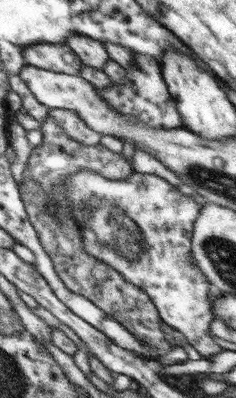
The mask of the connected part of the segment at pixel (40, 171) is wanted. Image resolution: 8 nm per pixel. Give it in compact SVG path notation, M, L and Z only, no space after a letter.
M53 116L43 124L42 131L43 144L33 151L29 168L23 176L21 191L24 193L31 220L41 236L43 246L47 253L56 259L61 279L68 289L90 298L110 316L127 326L130 332L139 336L146 346L154 348L157 361L176 347L190 345L183 332L164 320L157 304L148 293L130 283L116 268L98 260L84 248L81 221L74 214L73 200L69 197L67 183L78 179L80 172L85 168L114 180L128 180L136 173L131 158L123 153L112 152L103 145L88 146L74 140Z

